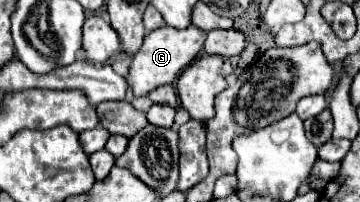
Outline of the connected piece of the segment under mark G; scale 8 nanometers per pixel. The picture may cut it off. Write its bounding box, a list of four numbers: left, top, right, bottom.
[126,25,206,95]

